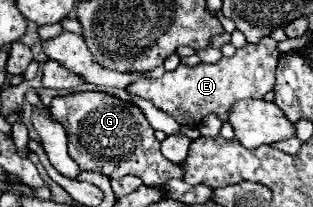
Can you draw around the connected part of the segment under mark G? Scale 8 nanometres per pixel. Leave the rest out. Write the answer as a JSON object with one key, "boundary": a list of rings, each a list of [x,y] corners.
{"boundary":[[[83,91],[55,97],[49,111],[67,131],[71,159],[85,171],[97,171],[109,179],[135,175],[149,187],[161,187],[169,179],[183,177],[181,165],[171,163],[161,155],[155,131],[139,107],[127,105],[105,93]]]}

